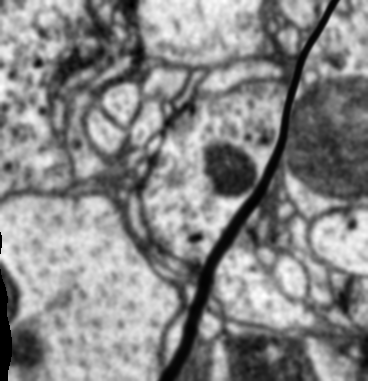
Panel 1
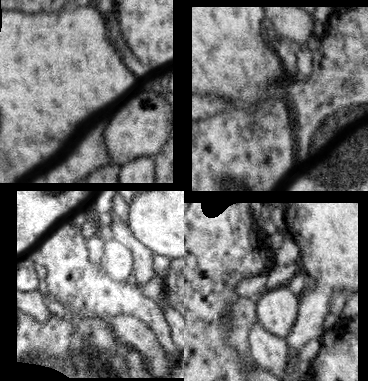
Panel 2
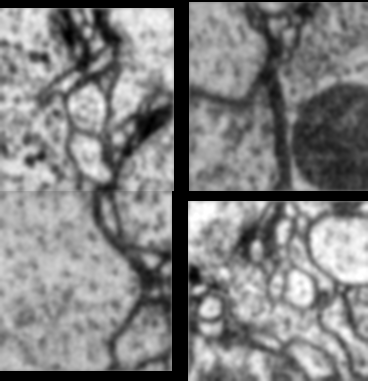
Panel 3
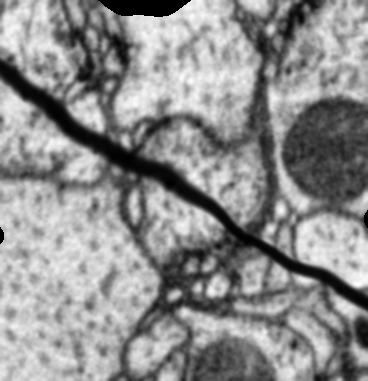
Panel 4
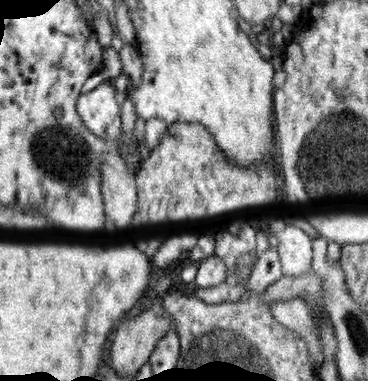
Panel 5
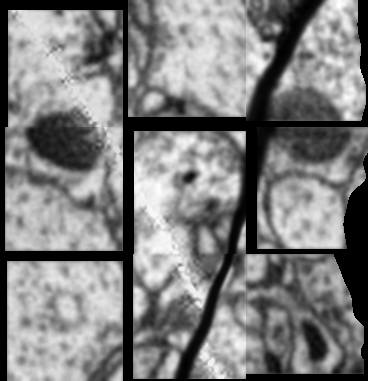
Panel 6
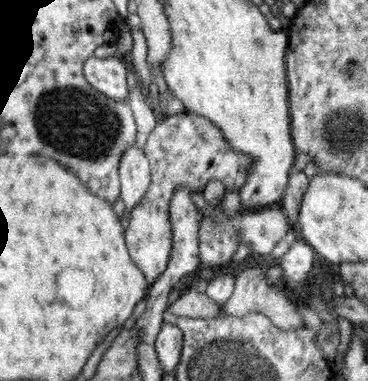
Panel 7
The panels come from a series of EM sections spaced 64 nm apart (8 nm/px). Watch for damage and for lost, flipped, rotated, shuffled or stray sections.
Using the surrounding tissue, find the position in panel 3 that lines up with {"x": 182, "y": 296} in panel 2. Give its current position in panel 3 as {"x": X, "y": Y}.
{"x": 363, "y": 322}

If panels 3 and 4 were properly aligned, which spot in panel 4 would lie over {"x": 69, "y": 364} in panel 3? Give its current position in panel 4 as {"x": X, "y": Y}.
{"x": 87, "y": 366}

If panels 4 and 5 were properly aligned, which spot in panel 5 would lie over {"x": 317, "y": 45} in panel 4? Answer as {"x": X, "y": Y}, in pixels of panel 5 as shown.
{"x": 325, "y": 49}

